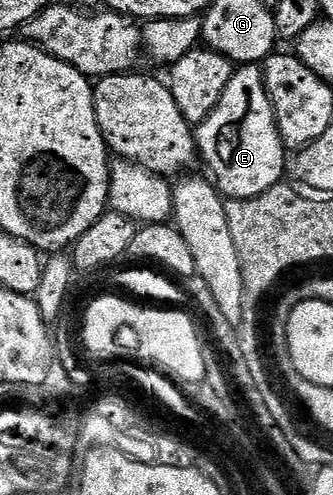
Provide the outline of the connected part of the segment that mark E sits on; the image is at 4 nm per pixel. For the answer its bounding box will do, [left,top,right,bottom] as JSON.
[195,64,287,199]

